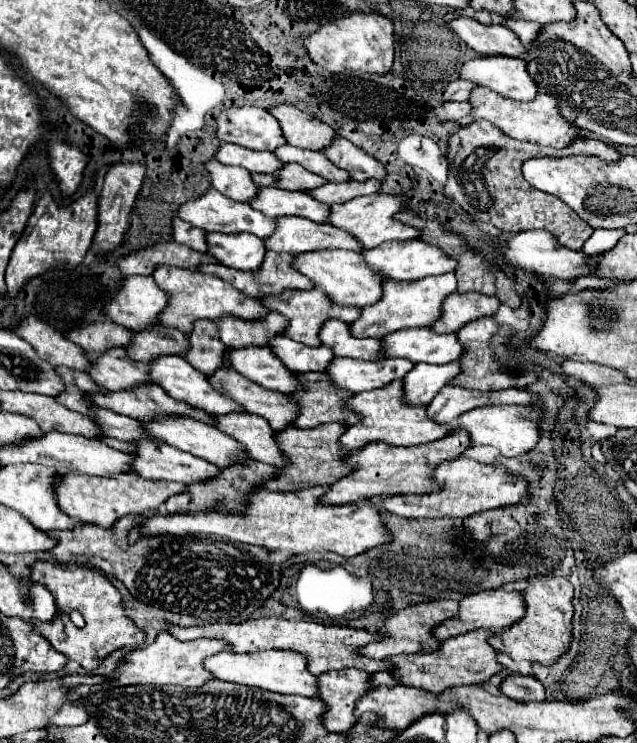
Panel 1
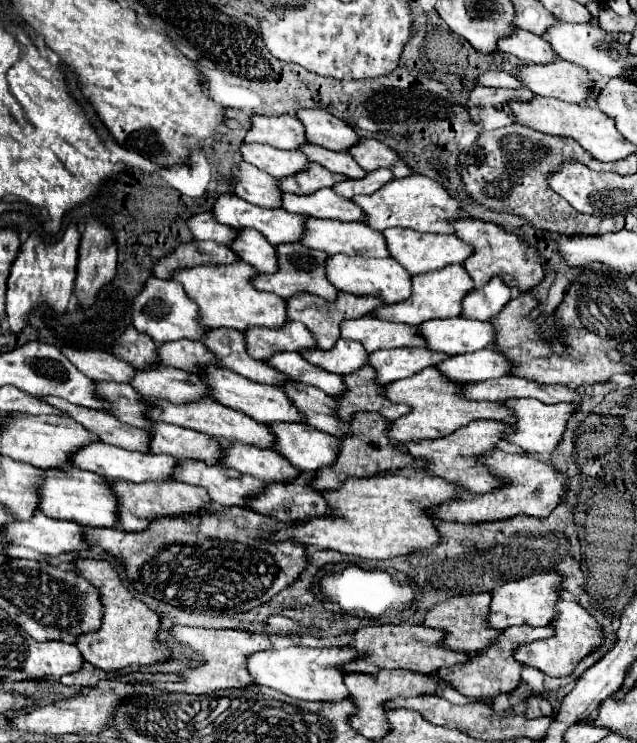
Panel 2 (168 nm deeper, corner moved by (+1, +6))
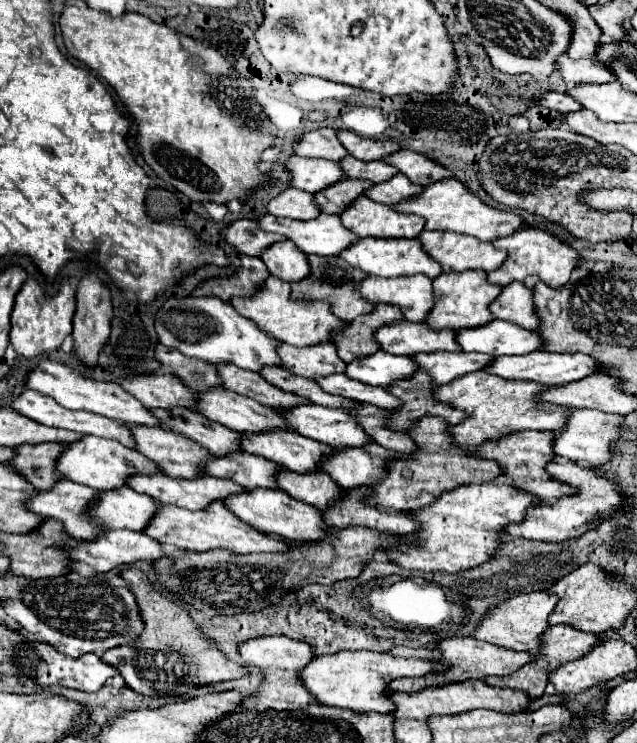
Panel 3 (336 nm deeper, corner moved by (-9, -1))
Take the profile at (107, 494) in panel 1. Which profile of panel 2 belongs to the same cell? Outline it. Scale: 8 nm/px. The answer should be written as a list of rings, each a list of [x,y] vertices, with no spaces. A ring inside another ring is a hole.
[[[174,479],[166,481],[146,481],[146,483],[128,483],[128,481],[112,481],[112,493],[118,501],[118,525],[124,531],[142,531],[148,527],[150,519],[166,517],[166,515],[180,515],[180,513],[194,513],[212,507],[208,493],[204,487],[180,483]]]

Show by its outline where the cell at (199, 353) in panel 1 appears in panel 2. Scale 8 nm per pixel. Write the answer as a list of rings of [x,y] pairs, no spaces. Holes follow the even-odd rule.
[[[224,327],[212,329],[202,337],[202,343],[206,345],[208,351],[216,355],[220,367],[244,375],[246,379],[268,385],[280,385],[288,381],[286,375],[280,375],[276,369],[268,367],[266,363],[252,359],[246,353],[242,333],[236,329],[224,329]]]

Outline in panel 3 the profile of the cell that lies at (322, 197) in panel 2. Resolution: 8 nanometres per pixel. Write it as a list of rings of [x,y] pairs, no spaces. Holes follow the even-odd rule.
[[[366,196],[352,202],[340,220],[360,238],[416,238],[426,224],[422,216],[398,212]]]

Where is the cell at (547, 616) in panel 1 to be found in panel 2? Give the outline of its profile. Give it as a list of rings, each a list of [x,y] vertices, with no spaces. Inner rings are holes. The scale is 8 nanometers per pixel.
[[[558,599],[556,601],[556,611],[558,611],[558,615],[550,623],[550,627],[554,629],[554,637],[536,639],[532,643],[516,647],[514,659],[524,663],[524,665],[536,667],[536,669],[540,669],[542,673],[546,673],[550,677],[564,677],[564,675],[570,675],[574,671],[574,667],[578,665],[578,661],[582,657],[592,653],[602,643],[602,633],[600,633],[598,623],[574,601]]]

